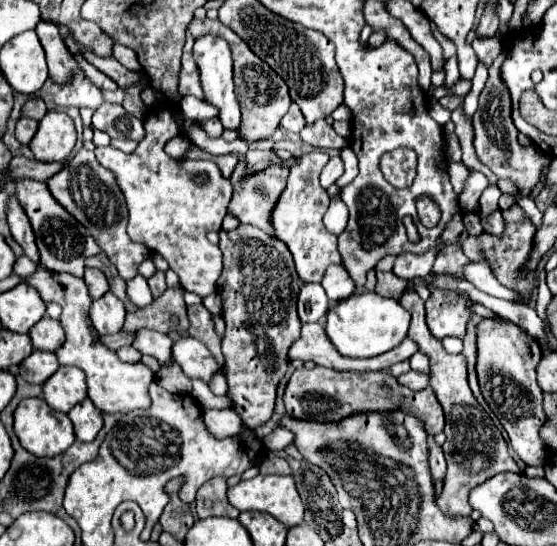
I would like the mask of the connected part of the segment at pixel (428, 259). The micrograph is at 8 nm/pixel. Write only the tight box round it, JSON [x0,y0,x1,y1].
[392,250,440,280]

